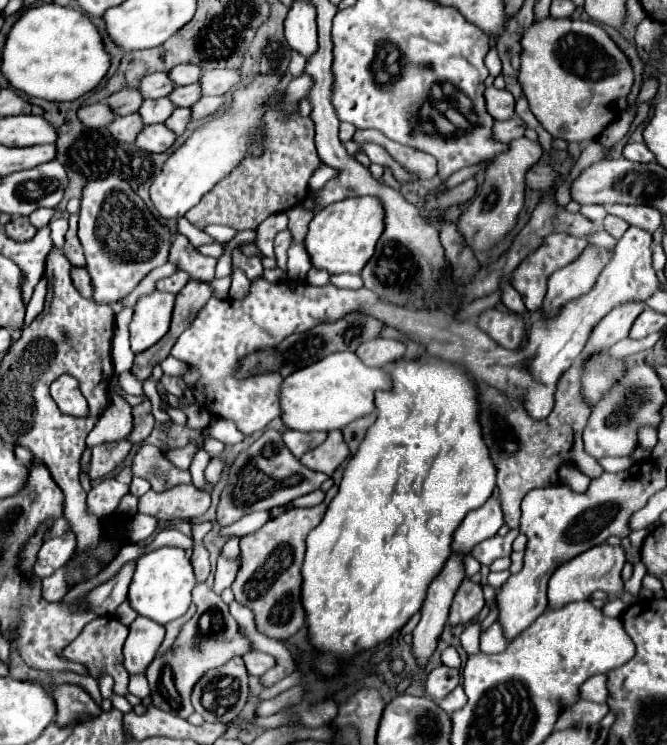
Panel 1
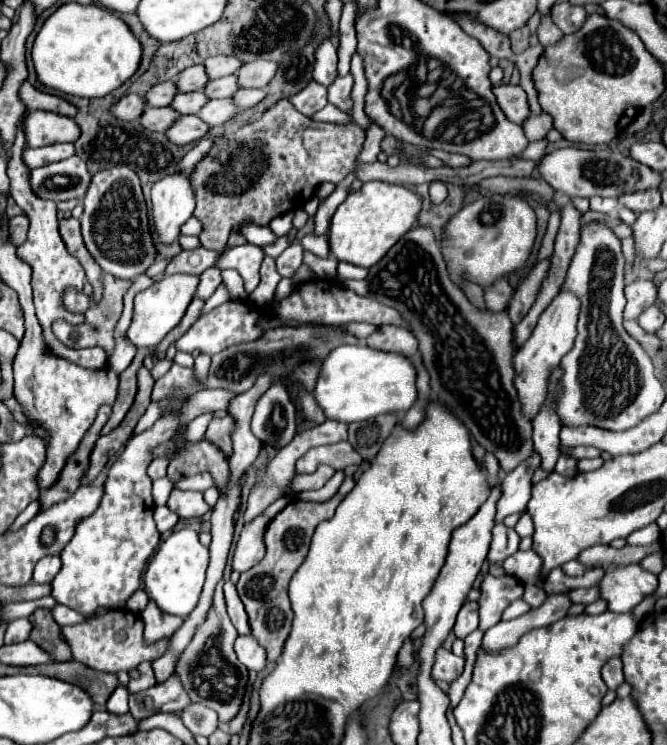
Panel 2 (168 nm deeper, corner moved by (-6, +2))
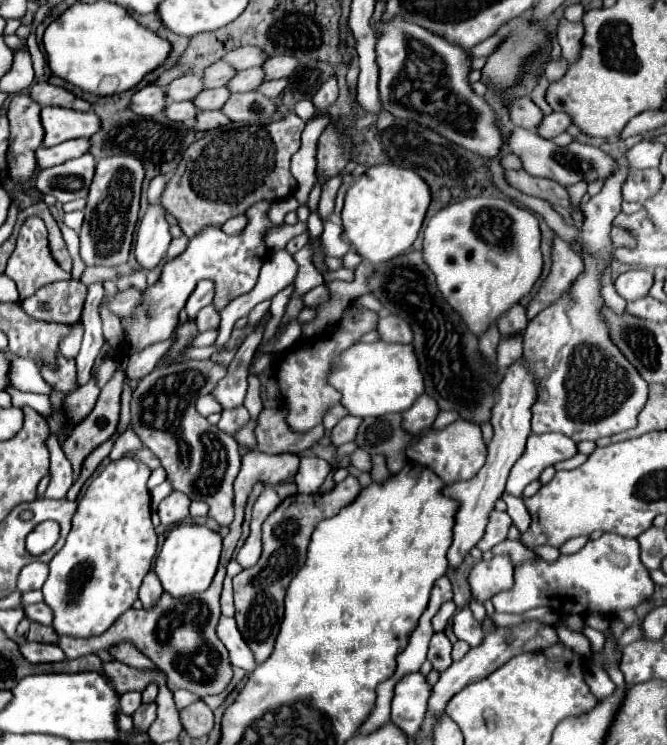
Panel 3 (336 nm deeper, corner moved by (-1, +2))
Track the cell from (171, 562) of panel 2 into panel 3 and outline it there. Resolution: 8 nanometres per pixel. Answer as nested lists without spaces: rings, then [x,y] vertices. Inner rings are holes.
[[[183,522],[175,526],[165,538],[153,566],[153,570],[157,572],[163,584],[163,590],[167,590],[171,596],[185,596],[185,594],[197,594],[197,592],[207,590],[211,586],[211,580],[219,564],[221,540],[223,538],[215,530],[207,528],[205,524]]]

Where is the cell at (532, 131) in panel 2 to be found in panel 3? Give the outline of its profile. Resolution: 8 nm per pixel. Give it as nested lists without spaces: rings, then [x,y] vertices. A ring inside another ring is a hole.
[[[553,112],[543,118],[541,126],[537,128],[537,134],[551,140],[561,132],[565,132],[569,126],[571,126],[571,116],[567,116],[567,112]]]

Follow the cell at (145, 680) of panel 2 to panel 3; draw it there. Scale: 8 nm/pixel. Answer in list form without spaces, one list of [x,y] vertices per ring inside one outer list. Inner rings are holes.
[[[127,692],[121,696],[121,712],[125,716],[133,716],[135,708],[141,704],[141,692]]]

